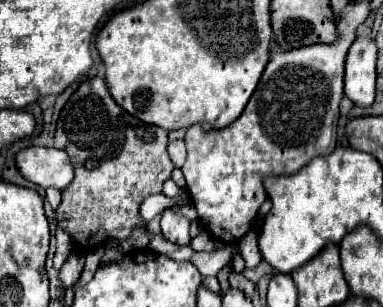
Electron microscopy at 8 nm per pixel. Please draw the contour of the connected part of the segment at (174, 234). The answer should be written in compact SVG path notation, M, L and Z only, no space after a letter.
M167 207L161 213L161 233L171 243L189 245L189 241L191 241L191 237L189 237L189 225L191 225L189 219L183 217L181 213L175 213L173 207Z

